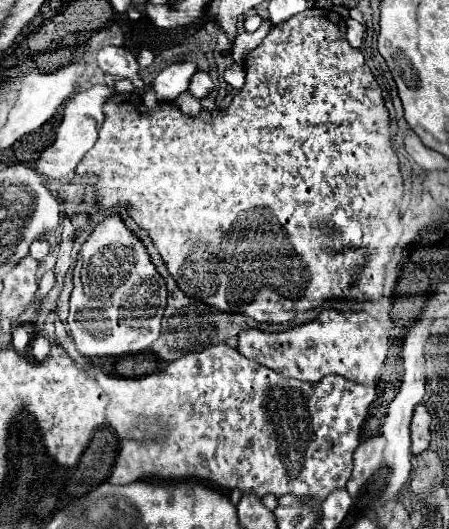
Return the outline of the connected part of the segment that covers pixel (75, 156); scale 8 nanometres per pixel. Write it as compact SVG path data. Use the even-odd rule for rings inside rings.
M98 84L98 86L92 86L92 88L84 90L84 92L78 92L78 94L70 96L70 100L64 106L62 124L56 130L54 144L48 146L40 154L38 162L34 164L34 168L40 174L44 174L46 178L64 178L70 172L74 172L74 168L78 166L78 162L82 160L82 156L94 146L94 142L98 138L98 128L104 122L104 102L108 102L108 98L112 98L112 94L116 94L112 86Z

